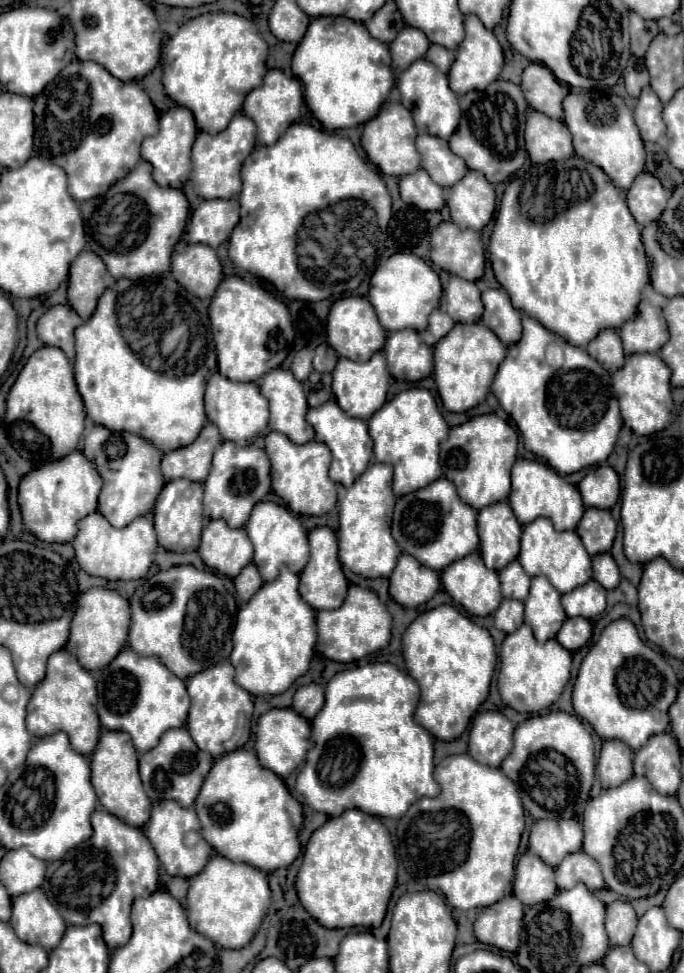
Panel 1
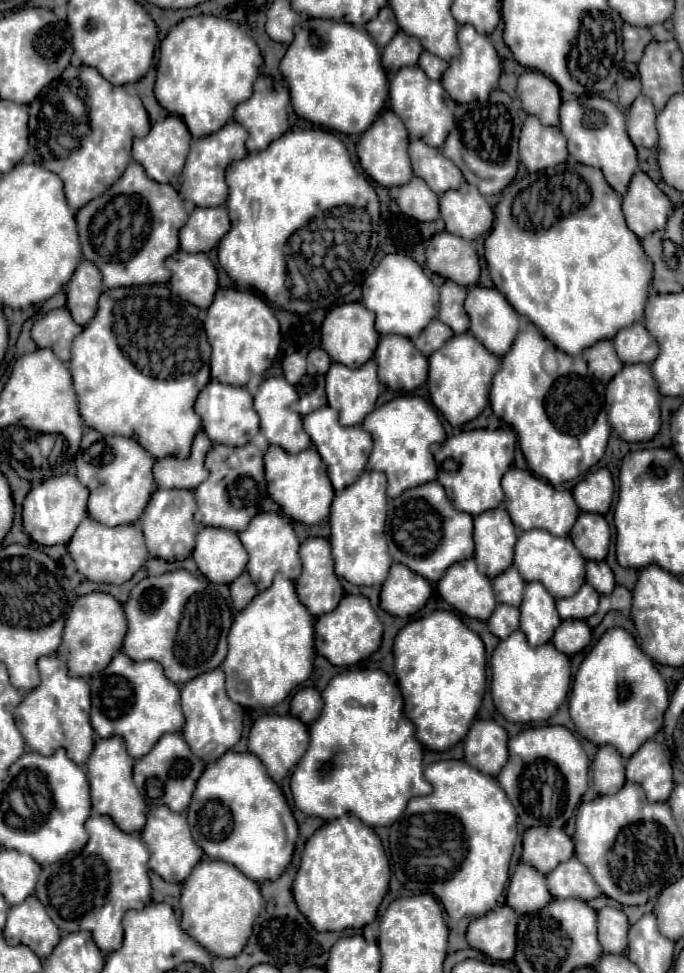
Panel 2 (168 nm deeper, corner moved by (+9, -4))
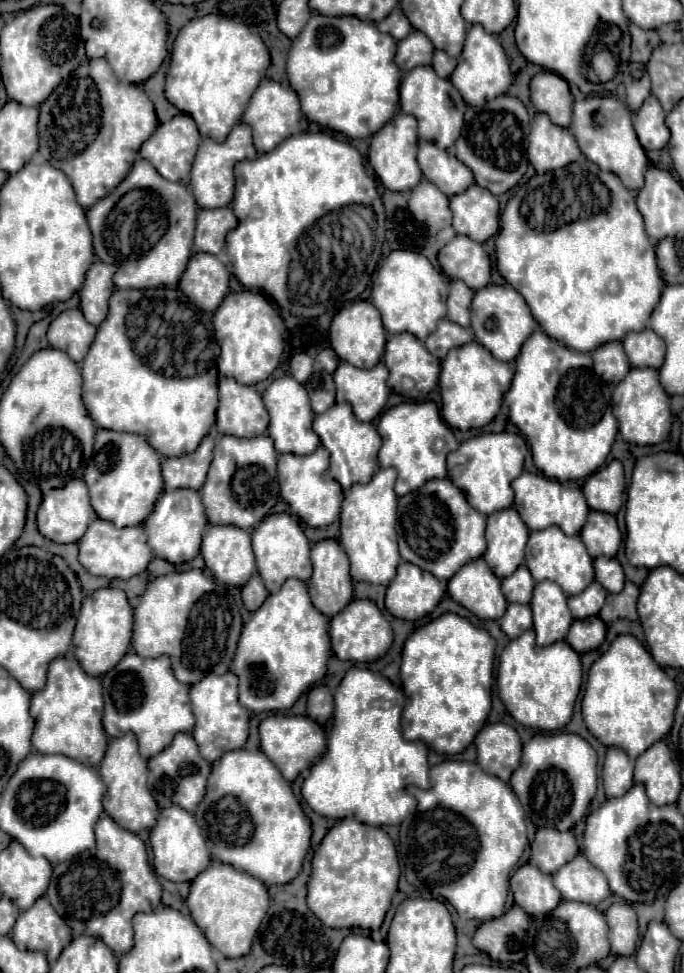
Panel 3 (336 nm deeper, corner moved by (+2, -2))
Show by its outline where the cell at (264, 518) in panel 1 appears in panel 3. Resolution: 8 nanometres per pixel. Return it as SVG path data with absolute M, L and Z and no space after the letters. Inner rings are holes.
M277 513L277 515L265 517L265 521L261 521L261 525L257 525L257 529L253 529L251 537L253 537L257 569L259 569L261 579L265 581L265 587L269 589L269 593L277 593L281 589L281 585L291 577L301 579L301 581L311 579L311 573L313 573L311 559L309 559L311 545L299 527L299 521L293 515Z

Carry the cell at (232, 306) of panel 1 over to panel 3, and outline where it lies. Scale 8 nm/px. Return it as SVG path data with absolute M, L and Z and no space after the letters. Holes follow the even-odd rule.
M257 291L229 293L213 315L215 339L221 347L219 373L237 379L241 385L255 385L267 379L283 355L283 319L273 305Z

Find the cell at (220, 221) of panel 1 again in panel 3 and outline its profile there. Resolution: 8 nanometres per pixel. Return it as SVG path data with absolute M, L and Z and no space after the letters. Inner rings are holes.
M231 207L199 209L193 249L217 255L225 247L225 235L235 227L237 227L237 217L233 215Z

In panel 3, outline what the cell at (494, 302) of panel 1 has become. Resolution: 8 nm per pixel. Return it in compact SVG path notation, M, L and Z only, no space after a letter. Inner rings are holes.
M487 285L485 289L475 291L471 305L471 329L475 339L499 361L513 361L519 355L525 339L537 329L537 323L525 299L511 285Z

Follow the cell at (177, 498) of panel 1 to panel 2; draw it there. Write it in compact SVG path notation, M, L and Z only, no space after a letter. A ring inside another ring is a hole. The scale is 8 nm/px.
M156 489L146 505L144 515L140 517L140 527L146 537L146 549L152 557L166 561L186 559L194 549L196 523L194 523L194 493L188 489Z

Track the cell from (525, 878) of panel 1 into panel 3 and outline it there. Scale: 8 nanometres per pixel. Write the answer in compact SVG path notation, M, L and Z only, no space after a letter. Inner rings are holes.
M529 863L513 873L511 891L515 903L533 917L553 911L561 901L561 893L555 889L551 875L533 869L533 865Z

